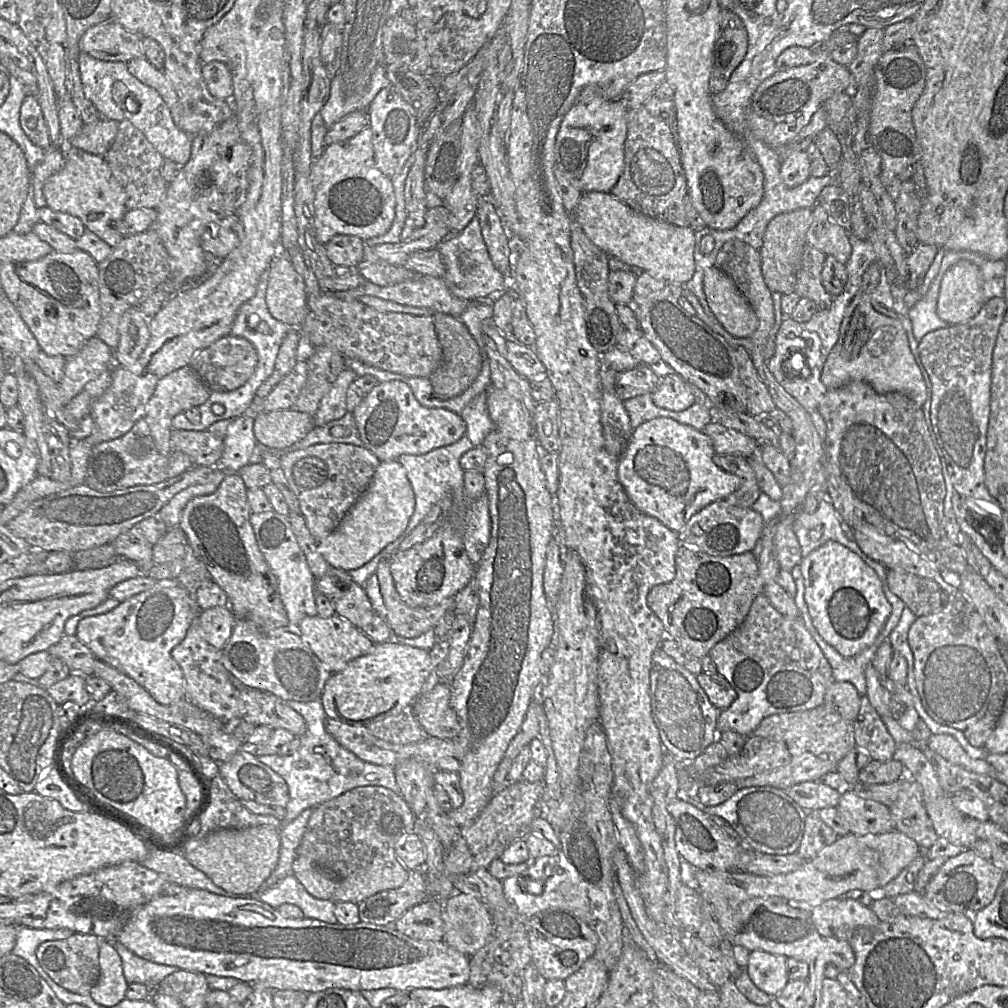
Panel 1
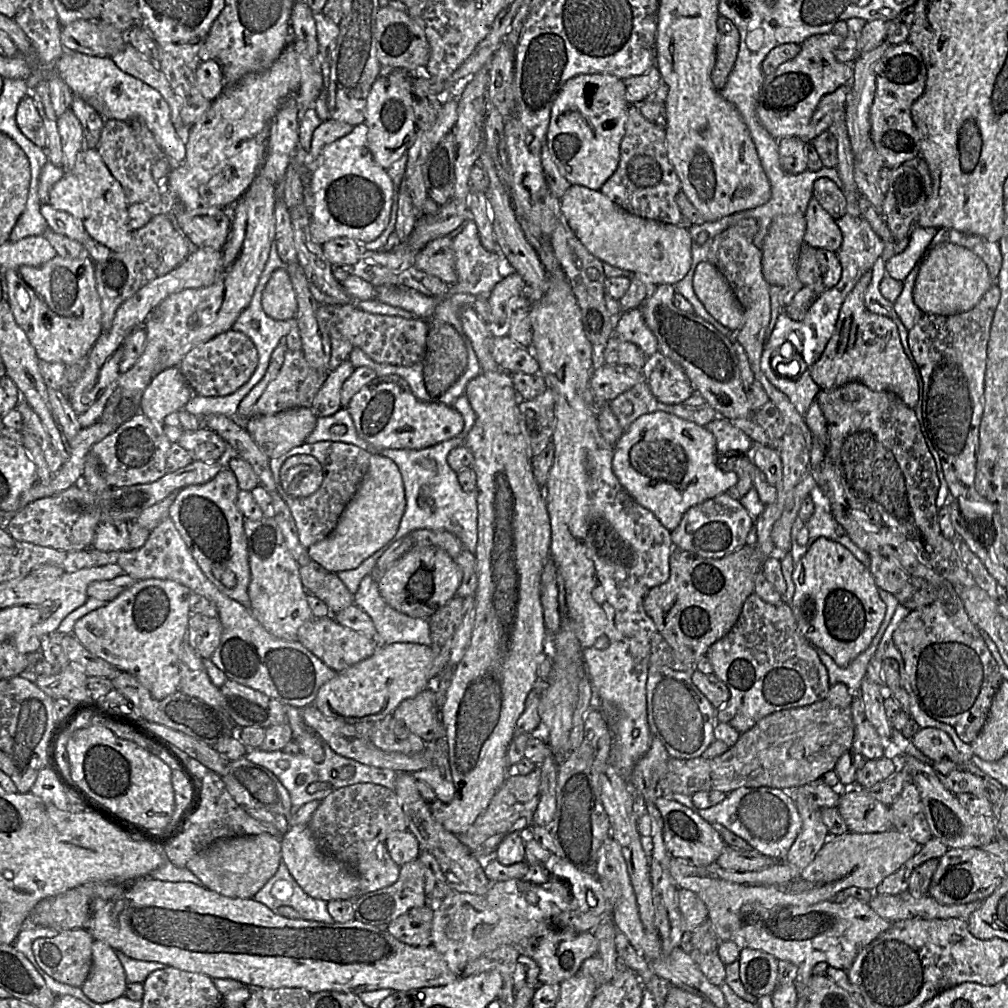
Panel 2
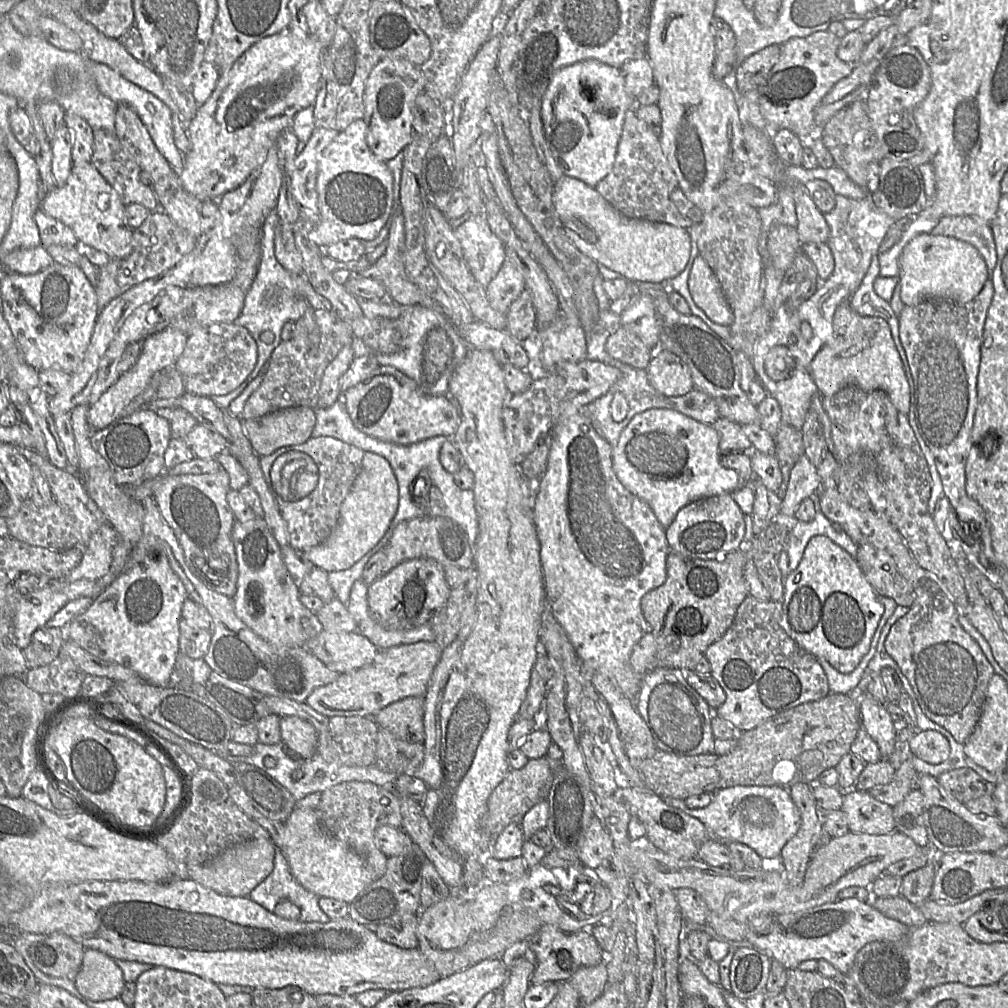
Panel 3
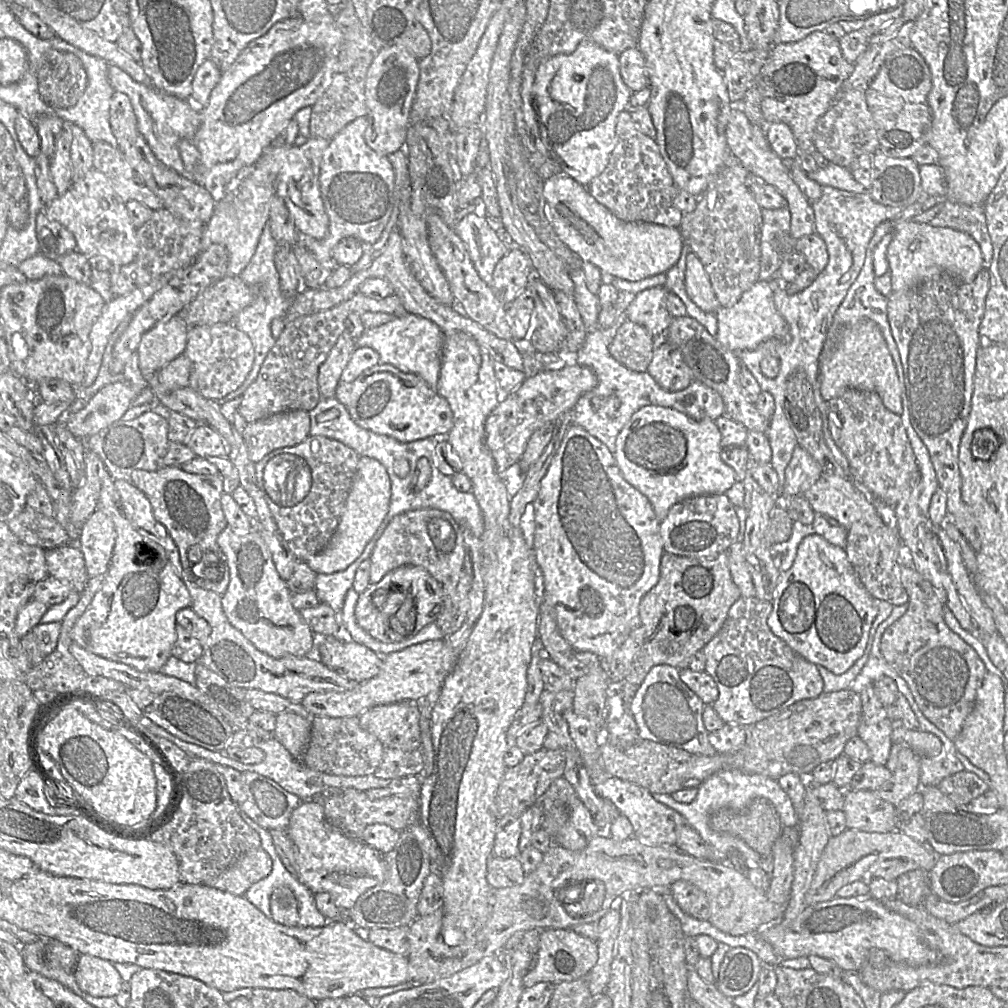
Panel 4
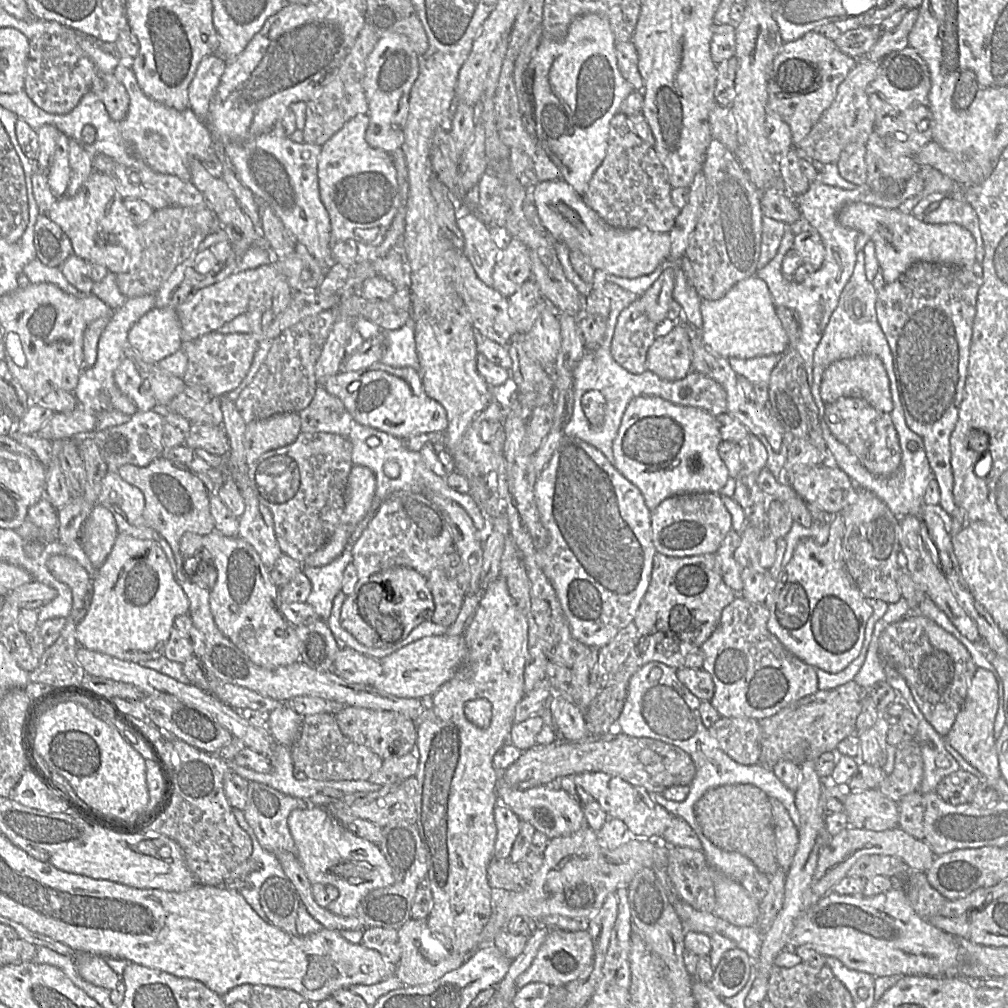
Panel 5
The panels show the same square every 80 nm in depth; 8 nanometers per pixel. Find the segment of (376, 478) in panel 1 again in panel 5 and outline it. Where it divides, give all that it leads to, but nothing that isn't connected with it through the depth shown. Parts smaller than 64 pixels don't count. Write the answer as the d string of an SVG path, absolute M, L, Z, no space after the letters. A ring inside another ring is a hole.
M362 465L352 467L348 476L345 491L345 506L340 523L330 540L318 551L305 559L305 564L310 567L322 567L339 557L361 534L370 515L376 509L375 502L376 478L371 469Z

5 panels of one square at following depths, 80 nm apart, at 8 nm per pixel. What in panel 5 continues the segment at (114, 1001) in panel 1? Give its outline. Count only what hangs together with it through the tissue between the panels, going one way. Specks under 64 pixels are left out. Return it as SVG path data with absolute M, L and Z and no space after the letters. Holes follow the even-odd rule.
M78 955L77 969L80 976L87 982L113 990L121 981L121 977L110 968L106 958L99 955Z

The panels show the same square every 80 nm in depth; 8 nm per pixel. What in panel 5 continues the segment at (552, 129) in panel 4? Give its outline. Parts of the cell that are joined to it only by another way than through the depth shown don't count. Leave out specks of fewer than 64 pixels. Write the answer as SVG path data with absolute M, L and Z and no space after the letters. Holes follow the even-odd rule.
M598 14L579 16L569 25L563 39L540 40L523 77L526 92L531 97L537 141L558 167L562 180L581 195L606 156L610 120L619 112L622 101L634 91L618 68L615 46L614 34L605 17Z

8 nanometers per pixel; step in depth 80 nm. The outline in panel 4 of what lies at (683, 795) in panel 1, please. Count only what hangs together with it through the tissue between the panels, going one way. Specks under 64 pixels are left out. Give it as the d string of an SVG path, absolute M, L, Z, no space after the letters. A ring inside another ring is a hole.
M734 770L717 772L698 787L695 800L688 804L679 803L671 795L667 794L653 794L653 797L661 804L680 813L687 824L695 829L702 839L717 851L718 859L710 861L726 862L730 853L735 851L742 852L742 848L748 847L743 841L734 836L714 831L708 822L708 815L711 810L718 808L741 810L747 808L756 798L766 798L775 807L782 826L798 827L799 825L799 811L795 808L789 795L780 786L778 780L762 774L747 774Z

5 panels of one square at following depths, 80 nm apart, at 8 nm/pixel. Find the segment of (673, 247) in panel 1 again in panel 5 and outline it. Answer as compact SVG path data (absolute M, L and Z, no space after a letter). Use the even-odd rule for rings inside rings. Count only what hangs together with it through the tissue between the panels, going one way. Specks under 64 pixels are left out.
M562 179L537 183L531 187L531 194L541 222L554 239L565 243L570 250L582 252L596 270L623 278L637 278L651 274L669 257L669 232L610 226Z

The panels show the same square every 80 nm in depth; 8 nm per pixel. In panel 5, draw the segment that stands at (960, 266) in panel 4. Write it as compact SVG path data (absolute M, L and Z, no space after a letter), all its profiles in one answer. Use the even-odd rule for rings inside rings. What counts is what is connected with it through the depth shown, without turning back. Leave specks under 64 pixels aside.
M863 202L848 203L839 211L837 219L847 228L866 235L875 247L875 254L883 278L891 283L916 262L964 265L976 262L976 243L972 234L955 223L927 224L899 209L887 209Z

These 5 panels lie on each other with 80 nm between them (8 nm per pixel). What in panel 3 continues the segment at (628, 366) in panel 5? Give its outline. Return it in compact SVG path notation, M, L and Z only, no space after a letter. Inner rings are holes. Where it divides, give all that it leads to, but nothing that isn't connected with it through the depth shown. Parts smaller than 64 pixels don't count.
M622 326L609 336L606 350L613 359L646 371L653 355L653 350L648 348L633 331Z

